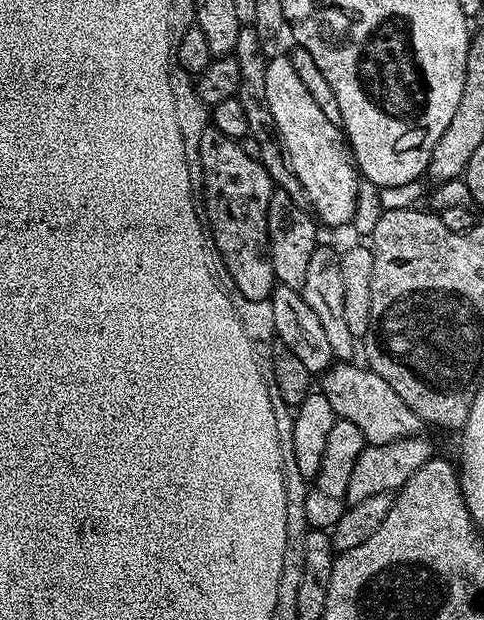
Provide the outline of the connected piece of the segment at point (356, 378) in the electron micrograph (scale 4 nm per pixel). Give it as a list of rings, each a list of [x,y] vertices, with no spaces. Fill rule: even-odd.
[[[335,363],[322,374],[322,392],[326,393],[336,418],[361,427],[361,435],[367,445],[388,445],[420,432],[419,416],[409,408],[405,399],[381,379],[370,367],[359,363]]]

